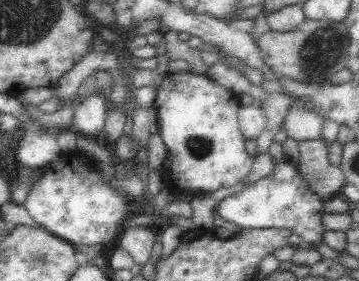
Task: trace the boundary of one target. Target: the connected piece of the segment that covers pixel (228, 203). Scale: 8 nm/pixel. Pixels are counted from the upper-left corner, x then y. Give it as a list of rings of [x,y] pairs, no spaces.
[[[285,158],[285,161],[275,164],[274,169],[270,175],[265,176],[257,180],[252,184],[248,184],[246,188],[237,192],[229,197],[224,198],[219,202],[219,205],[215,208],[215,212],[224,219],[224,221],[230,221],[235,223],[242,229],[265,229],[265,228],[277,228],[277,229],[290,229],[292,233],[295,233],[301,237],[302,246],[313,246],[324,243],[322,235],[324,227],[322,224],[323,217],[323,203],[321,199],[303,179],[300,174],[297,165],[291,165],[289,160]]]

